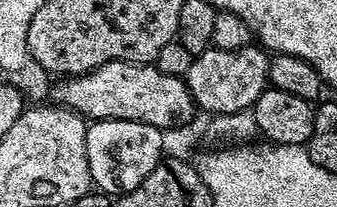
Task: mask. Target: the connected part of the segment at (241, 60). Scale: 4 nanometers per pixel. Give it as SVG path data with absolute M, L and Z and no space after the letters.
M258 44L235 50L211 48L202 54L195 54L192 68L188 68L184 81L199 111L207 110L210 116L240 112L251 109L255 100L268 88L269 63L267 51Z

